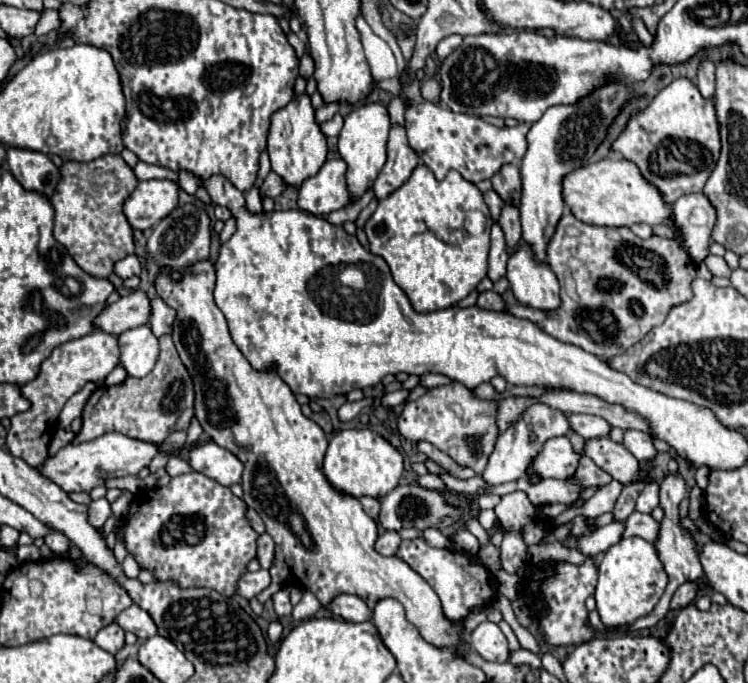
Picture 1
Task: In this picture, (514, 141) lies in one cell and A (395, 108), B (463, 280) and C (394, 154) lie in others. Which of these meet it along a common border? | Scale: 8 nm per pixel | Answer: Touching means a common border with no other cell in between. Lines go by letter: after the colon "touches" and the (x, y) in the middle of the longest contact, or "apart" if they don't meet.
A: touches (404, 114)
B: touches (446, 174)
C: touches (410, 145)

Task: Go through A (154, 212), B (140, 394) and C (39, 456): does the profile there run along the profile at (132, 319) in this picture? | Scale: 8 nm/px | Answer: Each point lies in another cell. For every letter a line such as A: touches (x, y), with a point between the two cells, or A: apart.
A: apart
B: apart
C: touches (106, 331)

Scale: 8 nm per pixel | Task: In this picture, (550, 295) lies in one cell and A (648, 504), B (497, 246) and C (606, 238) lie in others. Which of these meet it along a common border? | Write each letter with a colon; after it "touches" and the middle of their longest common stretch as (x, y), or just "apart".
A: apart
B: touches (506, 265)
C: touches (558, 293)

